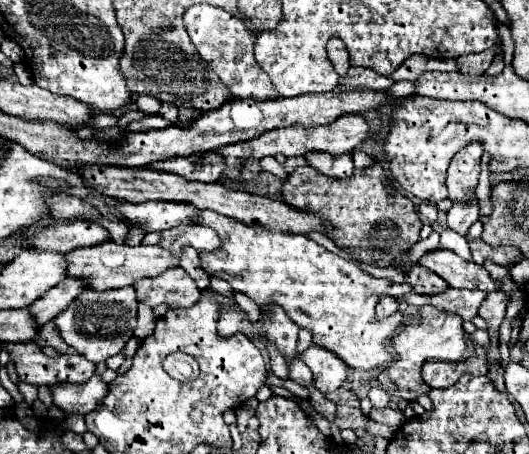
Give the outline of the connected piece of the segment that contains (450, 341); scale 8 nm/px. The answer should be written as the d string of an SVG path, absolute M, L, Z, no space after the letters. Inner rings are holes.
M430 304L422 306L418 314L422 316L422 320L412 320L400 334L396 334L396 336L392 338L398 358L394 360L394 364L390 364L386 370L382 370L382 372L378 374L378 382L384 386L384 390L386 390L388 394L392 394L392 396L396 396L396 398L402 398L402 400L412 400L412 402L418 398L418 394L428 394L428 390L430 390L430 386L426 386L426 382L422 380L422 374L420 374L420 370L422 370L422 366L426 361L462 360L464 350L466 350L466 338L464 338L464 328L462 328L464 320L462 320L458 314L454 314L454 312L444 312L444 310L440 310L440 308L436 308L436 306L430 306Z

